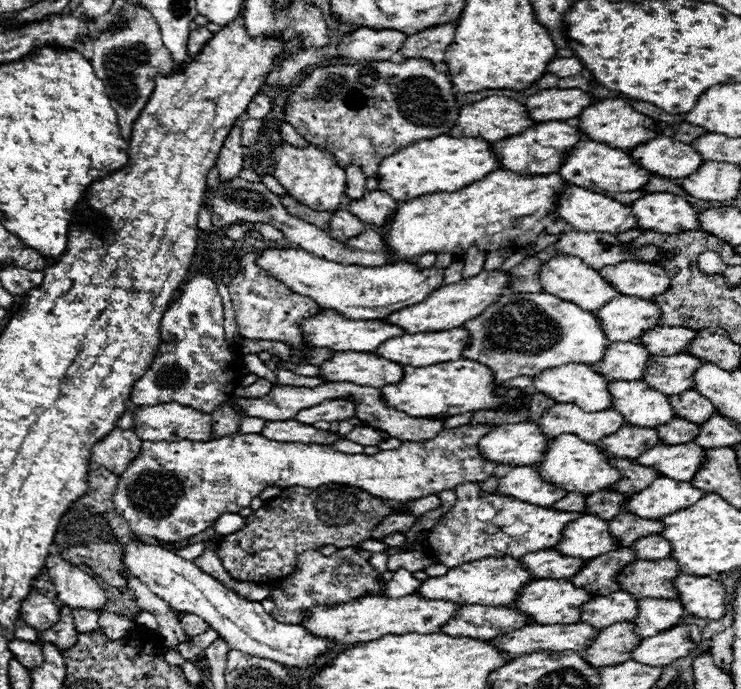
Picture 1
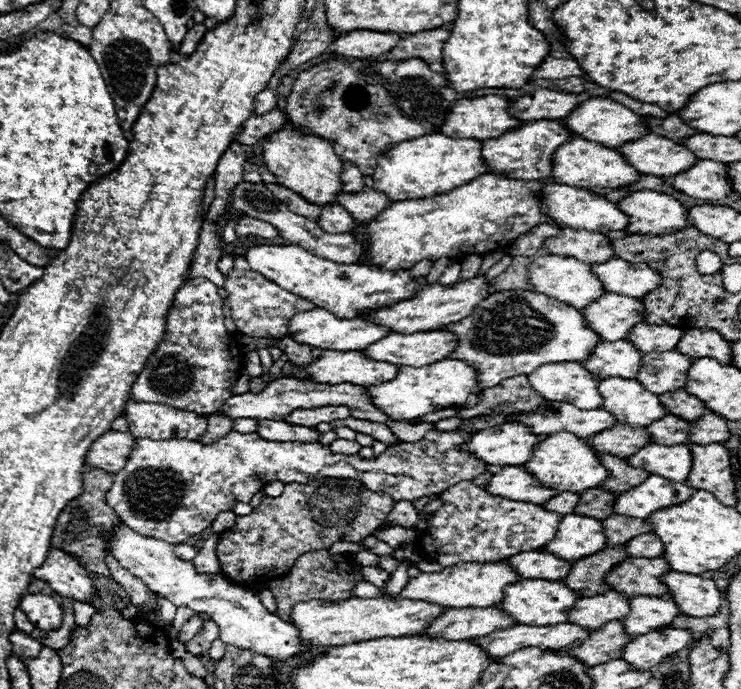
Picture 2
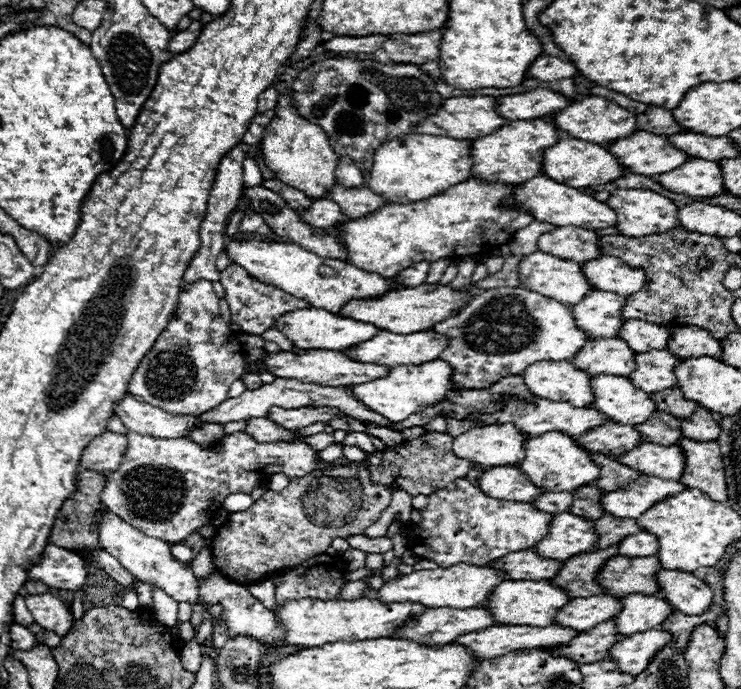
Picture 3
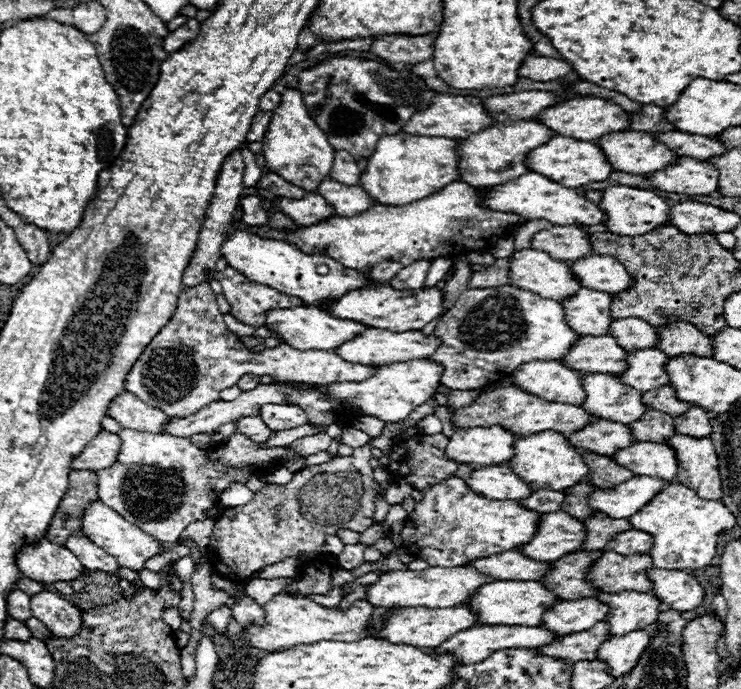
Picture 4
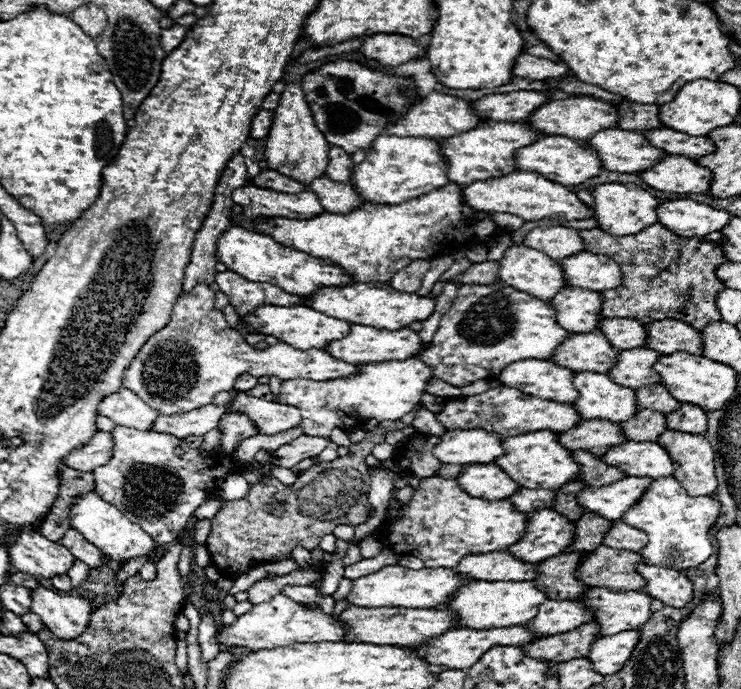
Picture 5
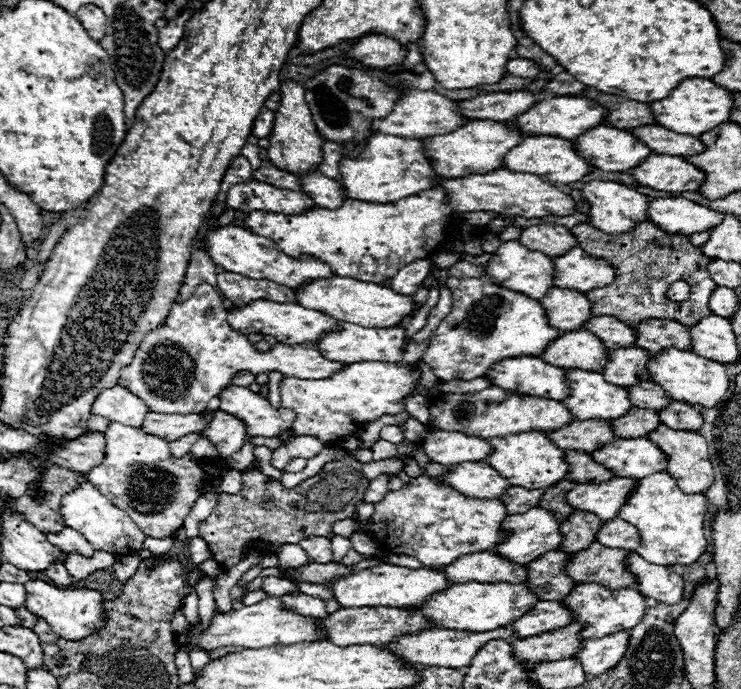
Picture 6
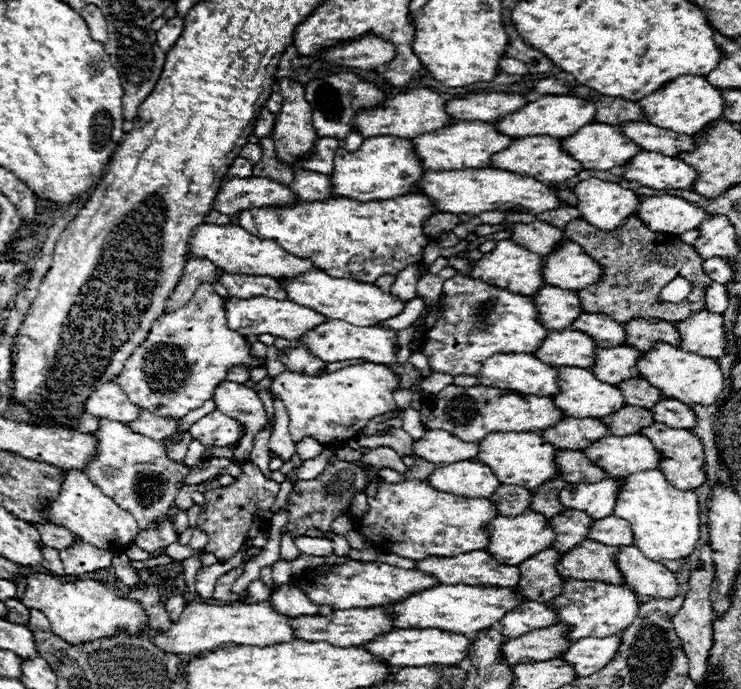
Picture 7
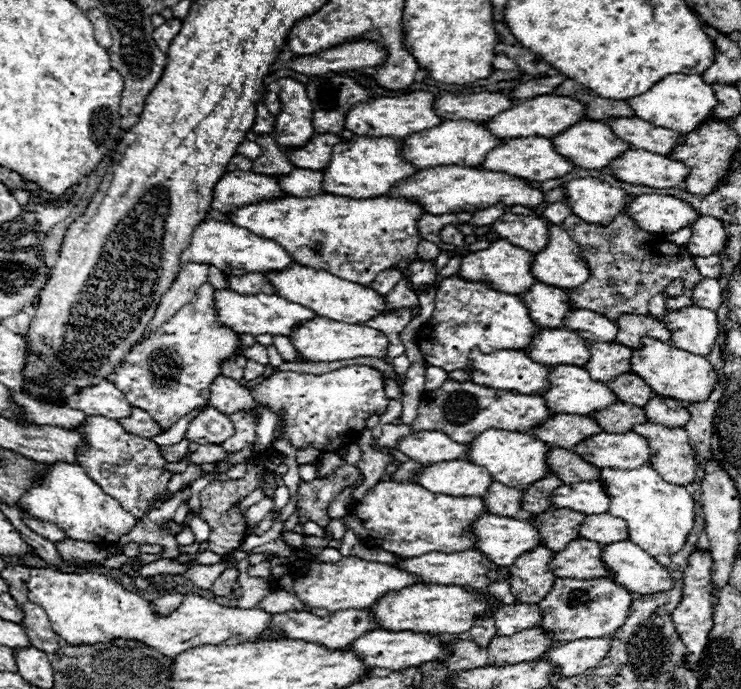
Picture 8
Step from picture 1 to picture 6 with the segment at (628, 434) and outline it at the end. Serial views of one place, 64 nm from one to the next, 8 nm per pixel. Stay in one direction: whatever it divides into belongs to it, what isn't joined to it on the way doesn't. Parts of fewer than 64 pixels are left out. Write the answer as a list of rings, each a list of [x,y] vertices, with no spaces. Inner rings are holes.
[[[572,420],[572,424],[548,432],[548,438],[562,450],[594,452],[600,444],[606,444],[606,440],[614,440],[616,436],[612,424],[606,420]]]

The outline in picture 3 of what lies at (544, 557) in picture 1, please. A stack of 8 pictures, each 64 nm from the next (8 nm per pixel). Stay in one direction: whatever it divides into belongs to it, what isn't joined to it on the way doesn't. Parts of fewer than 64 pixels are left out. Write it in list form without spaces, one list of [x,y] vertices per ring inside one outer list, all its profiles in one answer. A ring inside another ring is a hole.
[[[520,550],[520,552],[510,552],[486,566],[502,570],[510,580],[542,580],[542,578],[550,580],[556,576],[562,564],[558,560],[540,558],[532,550]]]

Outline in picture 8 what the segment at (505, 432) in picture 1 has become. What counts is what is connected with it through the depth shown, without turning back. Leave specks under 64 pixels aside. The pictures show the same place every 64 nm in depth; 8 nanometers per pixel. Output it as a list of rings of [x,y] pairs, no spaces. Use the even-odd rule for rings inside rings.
[[[436,430],[412,432],[400,438],[398,450],[406,454],[410,460],[416,460],[422,464],[462,460],[466,456],[466,444],[458,444],[450,440],[444,432],[436,432]]]

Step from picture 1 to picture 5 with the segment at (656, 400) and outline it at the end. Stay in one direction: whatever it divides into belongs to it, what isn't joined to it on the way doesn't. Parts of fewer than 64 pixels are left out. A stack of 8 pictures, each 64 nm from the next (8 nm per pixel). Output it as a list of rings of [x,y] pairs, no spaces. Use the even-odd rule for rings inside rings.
[[[574,372],[574,388],[580,396],[572,406],[582,418],[624,422],[638,412],[634,390],[614,384],[606,374]]]

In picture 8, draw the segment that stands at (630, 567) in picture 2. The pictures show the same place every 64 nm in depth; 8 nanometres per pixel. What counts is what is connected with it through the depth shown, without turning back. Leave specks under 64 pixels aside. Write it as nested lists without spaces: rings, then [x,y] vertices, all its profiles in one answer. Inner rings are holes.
[[[572,540],[564,550],[552,554],[548,568],[558,578],[610,578],[600,554],[602,546],[598,542]]]

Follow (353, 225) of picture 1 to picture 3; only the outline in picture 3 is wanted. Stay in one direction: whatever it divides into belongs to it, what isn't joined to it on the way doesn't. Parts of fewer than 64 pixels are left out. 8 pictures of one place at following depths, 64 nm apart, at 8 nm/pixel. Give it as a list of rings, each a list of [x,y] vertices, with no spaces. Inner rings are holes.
[[[316,198],[316,200],[312,200],[310,208],[296,210],[296,214],[298,214],[298,218],[302,222],[310,224],[312,228],[324,228],[324,230],[330,230],[336,224],[342,224],[342,222],[348,220],[340,212],[340,208],[332,200],[328,200],[328,198]]]

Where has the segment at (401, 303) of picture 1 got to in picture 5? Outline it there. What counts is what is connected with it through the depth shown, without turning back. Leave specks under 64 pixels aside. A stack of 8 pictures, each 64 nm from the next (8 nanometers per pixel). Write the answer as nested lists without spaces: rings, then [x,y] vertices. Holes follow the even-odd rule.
[[[230,226],[218,236],[216,258],[228,270],[248,280],[268,280],[270,284],[280,284],[280,288],[284,288],[286,292],[296,292],[296,296],[312,296],[312,292],[316,292],[316,288],[320,286],[340,286],[346,282],[354,282],[350,276],[342,274],[342,270],[330,260],[312,258],[304,252],[284,248],[270,236],[262,236],[240,226]]]

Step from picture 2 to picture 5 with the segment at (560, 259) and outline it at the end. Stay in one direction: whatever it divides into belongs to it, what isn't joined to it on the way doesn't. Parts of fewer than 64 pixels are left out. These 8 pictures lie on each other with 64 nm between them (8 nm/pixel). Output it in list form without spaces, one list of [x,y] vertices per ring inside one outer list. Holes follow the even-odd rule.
[[[512,244],[500,258],[500,284],[528,292],[540,300],[552,300],[564,288],[564,274],[556,260],[534,248]]]

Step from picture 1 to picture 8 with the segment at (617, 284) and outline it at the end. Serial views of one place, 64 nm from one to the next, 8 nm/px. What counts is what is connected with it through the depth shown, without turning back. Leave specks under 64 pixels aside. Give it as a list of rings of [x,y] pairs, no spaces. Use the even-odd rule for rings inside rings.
[[[552,222],[548,224],[548,248],[534,254],[532,276],[548,286],[578,288],[588,280],[588,268],[580,256],[580,248],[568,232]]]

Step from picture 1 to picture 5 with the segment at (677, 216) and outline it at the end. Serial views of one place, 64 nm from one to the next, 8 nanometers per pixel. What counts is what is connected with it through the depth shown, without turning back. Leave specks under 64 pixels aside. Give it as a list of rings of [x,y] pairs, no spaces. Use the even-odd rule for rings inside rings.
[[[610,182],[610,184],[598,184],[592,190],[592,196],[594,196],[594,204],[596,204],[596,222],[598,222],[598,228],[602,228],[604,232],[608,232],[612,236],[636,234],[636,232],[644,230],[646,226],[658,222],[656,208],[658,208],[660,200],[656,200],[646,190]]]

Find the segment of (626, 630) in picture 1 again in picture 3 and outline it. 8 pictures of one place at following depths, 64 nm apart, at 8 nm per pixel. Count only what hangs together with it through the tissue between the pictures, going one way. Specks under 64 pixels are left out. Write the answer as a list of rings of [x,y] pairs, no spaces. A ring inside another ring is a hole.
[[[608,620],[608,622],[592,628],[592,632],[578,634],[564,646],[548,648],[548,652],[552,652],[552,656],[568,656],[570,660],[576,660],[578,664],[590,664],[590,662],[608,658],[610,646],[618,638],[622,638],[622,636],[616,632],[612,620]]]

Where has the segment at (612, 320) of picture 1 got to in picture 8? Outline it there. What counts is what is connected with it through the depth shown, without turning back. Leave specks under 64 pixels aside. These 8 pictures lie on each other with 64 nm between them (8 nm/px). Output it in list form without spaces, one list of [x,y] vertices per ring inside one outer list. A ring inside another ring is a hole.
[[[542,282],[532,284],[530,290],[516,296],[526,304],[530,318],[544,328],[560,328],[568,310],[572,310],[564,290]]]

